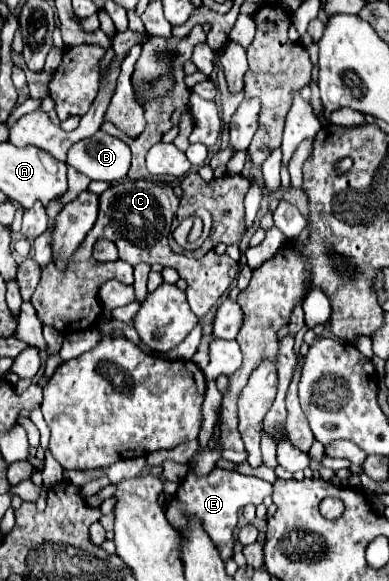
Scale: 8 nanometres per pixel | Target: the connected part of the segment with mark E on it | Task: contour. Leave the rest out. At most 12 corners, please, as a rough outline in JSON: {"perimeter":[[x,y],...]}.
{"perimeter":[[214,469],[188,473],[166,505],[178,531],[196,517],[226,563],[238,511],[272,485]]}

